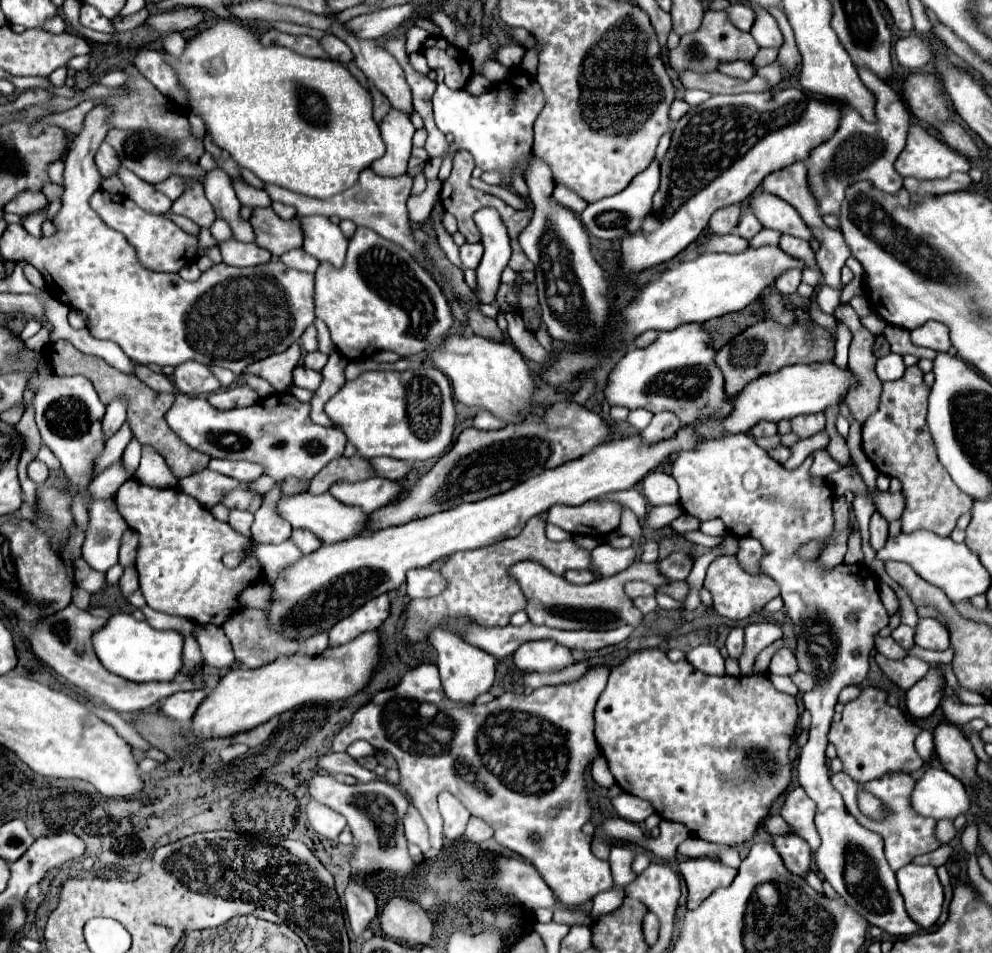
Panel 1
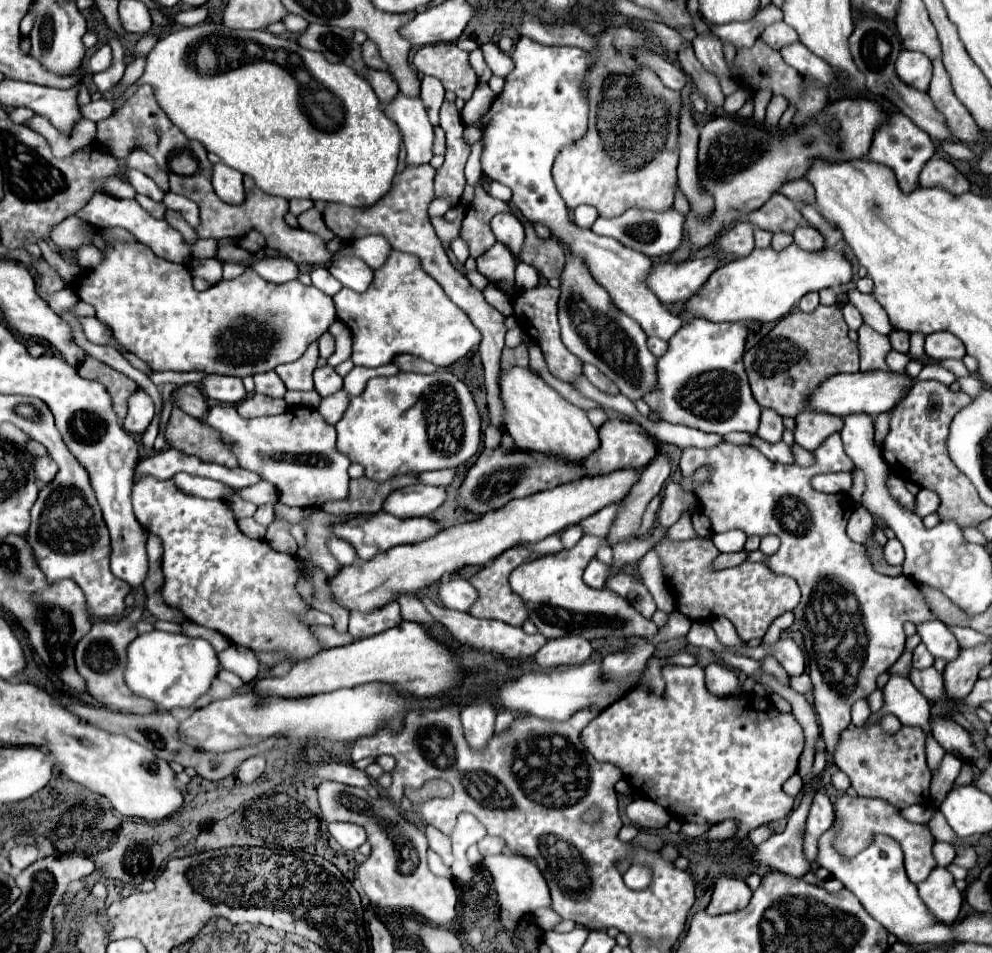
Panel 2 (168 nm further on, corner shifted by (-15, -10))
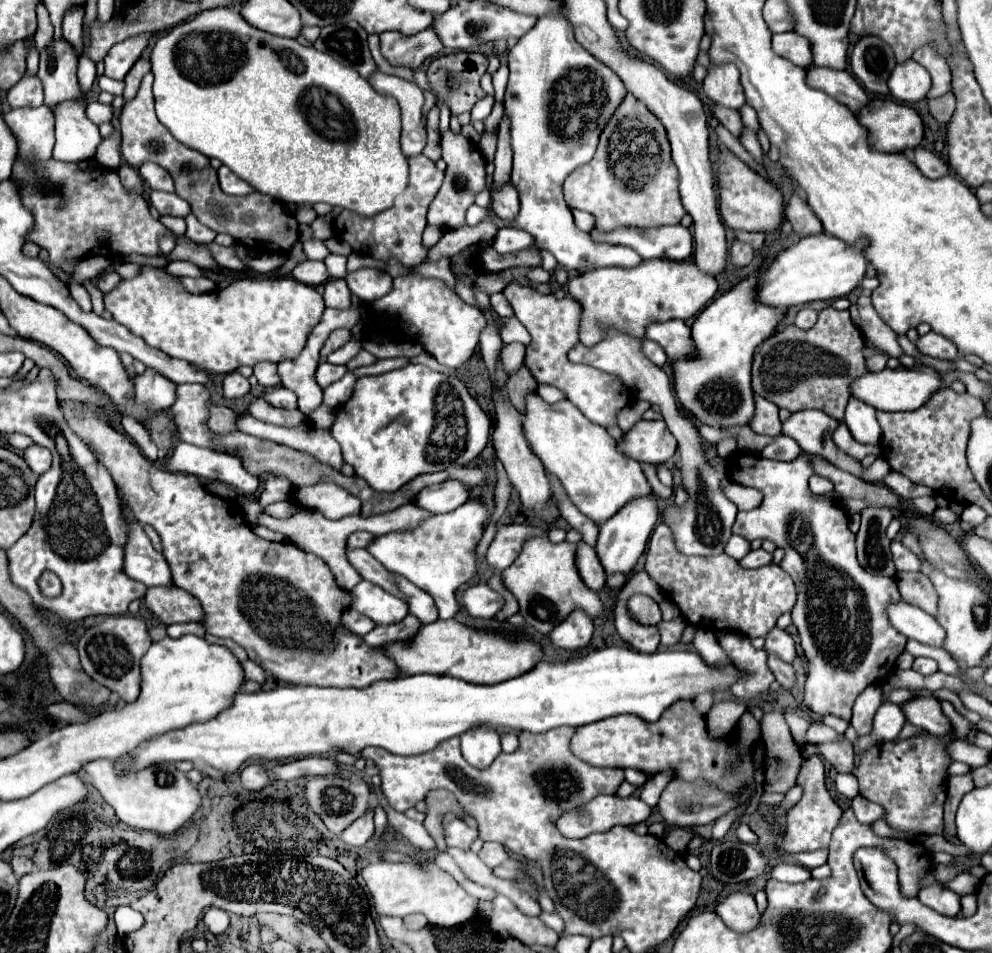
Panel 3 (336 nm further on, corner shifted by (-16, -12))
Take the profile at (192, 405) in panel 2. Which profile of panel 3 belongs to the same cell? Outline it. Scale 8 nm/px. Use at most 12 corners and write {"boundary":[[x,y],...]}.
{"boundary":[[210,406],[208,426],[214,434],[236,432],[236,412]]}

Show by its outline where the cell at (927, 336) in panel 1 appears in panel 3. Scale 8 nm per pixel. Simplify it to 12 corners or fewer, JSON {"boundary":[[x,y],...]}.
{"boundary":[[936,332],[920,336],[916,348],[926,356],[954,360],[956,346]]}

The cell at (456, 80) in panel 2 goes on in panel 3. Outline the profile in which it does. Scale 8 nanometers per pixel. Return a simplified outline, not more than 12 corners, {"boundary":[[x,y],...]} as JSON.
{"boundary":[[474,52],[438,56],[428,84],[452,116],[486,96],[488,58]]}

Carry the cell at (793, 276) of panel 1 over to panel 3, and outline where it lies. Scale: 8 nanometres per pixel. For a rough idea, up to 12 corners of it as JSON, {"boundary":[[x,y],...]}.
{"boundary":[[800,310],[796,326],[810,330],[816,324],[818,312]]}

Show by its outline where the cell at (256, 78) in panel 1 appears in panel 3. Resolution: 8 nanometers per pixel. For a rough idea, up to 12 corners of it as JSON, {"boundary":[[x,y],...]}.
{"boundary":[[202,10],[156,114],[280,202],[408,186],[400,106],[314,46]]}

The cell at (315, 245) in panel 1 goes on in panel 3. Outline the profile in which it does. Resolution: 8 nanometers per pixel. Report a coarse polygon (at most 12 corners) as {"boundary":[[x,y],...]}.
{"boundary":[[362,268],[344,278],[352,294],[374,302],[392,290],[392,276]]}

